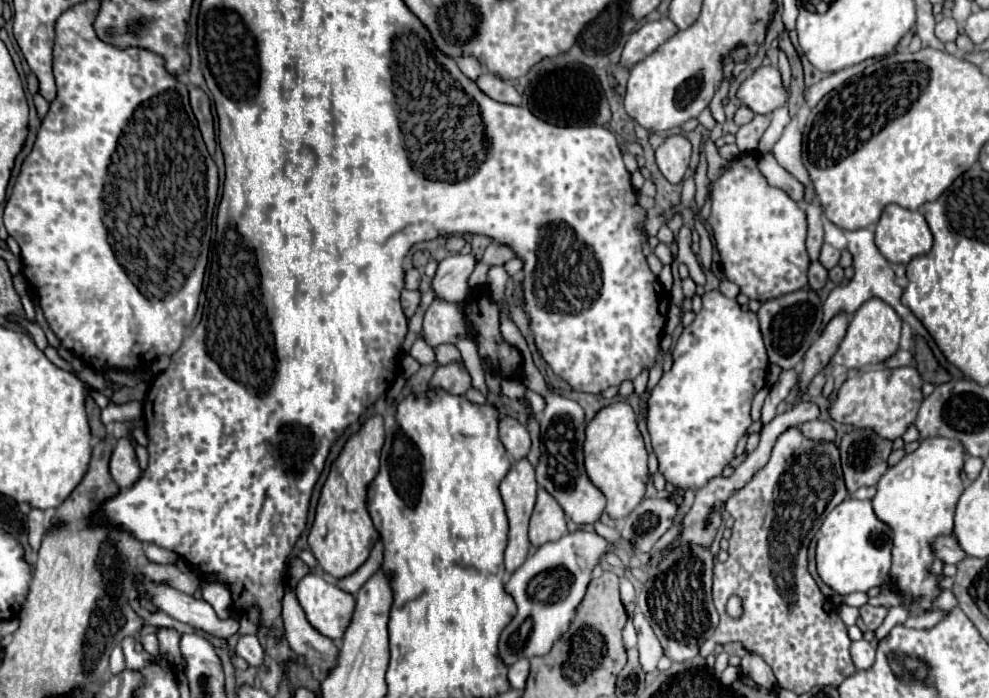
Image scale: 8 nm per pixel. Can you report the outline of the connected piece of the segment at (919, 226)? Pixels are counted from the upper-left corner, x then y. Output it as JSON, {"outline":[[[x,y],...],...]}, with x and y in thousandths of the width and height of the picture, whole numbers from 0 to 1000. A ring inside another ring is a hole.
{"outline":[[[897,294],[891,308],[891,317],[887,319],[887,328],[885,328],[885,351],[899,377],[917,380],[923,368],[935,365],[941,357],[943,337],[939,331],[935,311],[929,302],[919,302],[909,294]]]}

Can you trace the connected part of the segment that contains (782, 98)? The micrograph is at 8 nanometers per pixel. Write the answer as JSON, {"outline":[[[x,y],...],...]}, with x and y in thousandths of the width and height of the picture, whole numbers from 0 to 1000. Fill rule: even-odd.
{"outline":[[[767,96],[761,102],[759,110],[755,110],[747,128],[745,142],[755,150],[761,162],[776,165],[782,156],[796,148],[796,136],[790,119],[790,107],[786,96]]]}

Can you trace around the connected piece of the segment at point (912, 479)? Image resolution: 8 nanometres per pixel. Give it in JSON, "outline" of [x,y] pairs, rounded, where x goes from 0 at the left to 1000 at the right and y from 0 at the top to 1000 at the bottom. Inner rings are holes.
{"outline":[[[937,626],[931,629],[929,640],[915,652],[905,669],[901,669],[887,692],[887,709],[883,712],[885,738],[903,755],[903,812],[901,832],[913,855],[929,855],[921,864],[919,872],[923,881],[935,878],[945,852],[949,850],[949,830],[939,821],[943,807],[943,792],[939,789],[939,772],[947,766],[964,764],[964,738],[968,715],[976,701],[972,675],[974,675],[976,643],[968,629],[956,626]]]}

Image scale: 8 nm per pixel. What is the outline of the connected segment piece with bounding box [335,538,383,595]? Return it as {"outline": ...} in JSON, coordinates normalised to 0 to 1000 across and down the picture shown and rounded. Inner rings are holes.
{"outline":[[[383,771],[379,778],[379,784],[375,787],[373,801],[371,801],[371,804],[369,804],[361,818],[359,818],[359,821],[341,830],[339,838],[341,838],[343,844],[347,844],[347,847],[359,852],[359,850],[367,841],[367,835],[369,835],[377,821],[381,821],[381,815],[385,812],[385,807],[387,807],[387,778],[385,771]]]}

